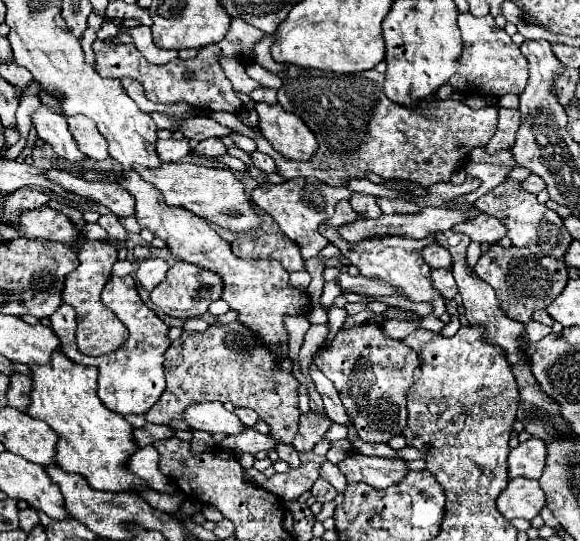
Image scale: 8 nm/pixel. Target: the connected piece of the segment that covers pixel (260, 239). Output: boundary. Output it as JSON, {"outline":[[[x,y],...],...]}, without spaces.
{"outline":[[[266,232],[240,234],[232,242],[232,252],[240,258],[278,260],[284,266],[286,272],[306,270],[300,248],[294,242],[290,242],[290,238],[282,236],[282,232],[274,232],[274,234],[266,234]]]}

